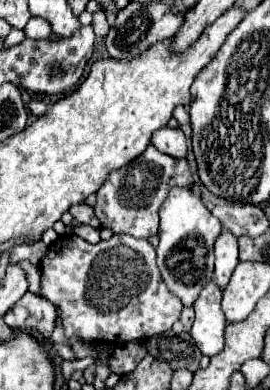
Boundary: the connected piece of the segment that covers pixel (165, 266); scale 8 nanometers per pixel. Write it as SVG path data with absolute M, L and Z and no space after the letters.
M174 189L160 209L160 245L158 269L170 293L174 293L184 307L192 307L198 293L212 281L214 273L214 241L220 235L220 221L206 209L206 205L188 189Z

